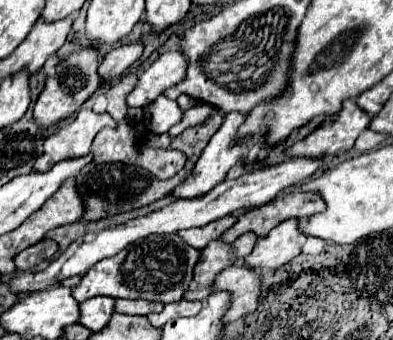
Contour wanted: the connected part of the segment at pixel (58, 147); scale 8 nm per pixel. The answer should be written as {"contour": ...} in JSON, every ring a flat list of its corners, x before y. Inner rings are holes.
{"contour":[[81,108,71,124,61,126,47,136,43,142,43,154,33,164,33,172,47,172,61,160,87,156,95,134,105,126,115,128,117,122,109,114,95,114,93,110]]}

